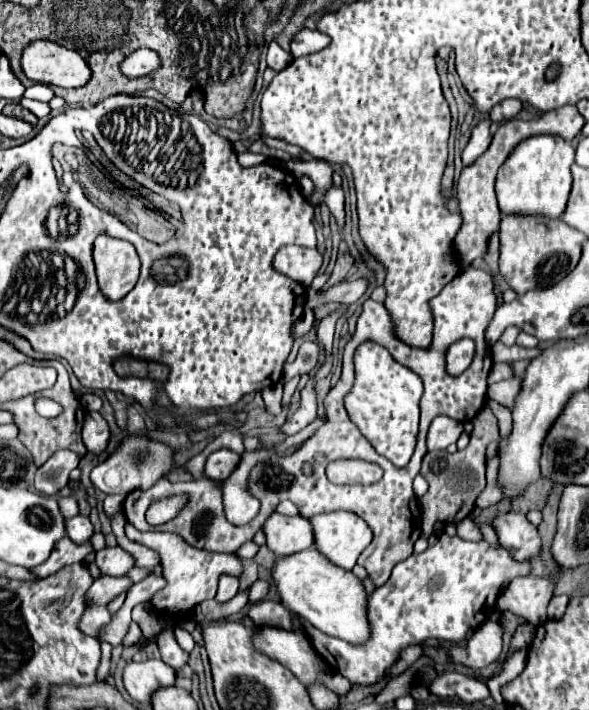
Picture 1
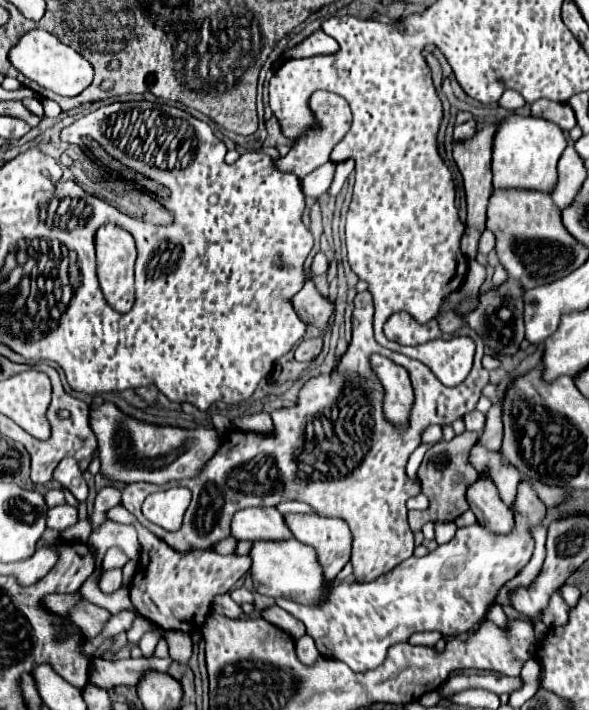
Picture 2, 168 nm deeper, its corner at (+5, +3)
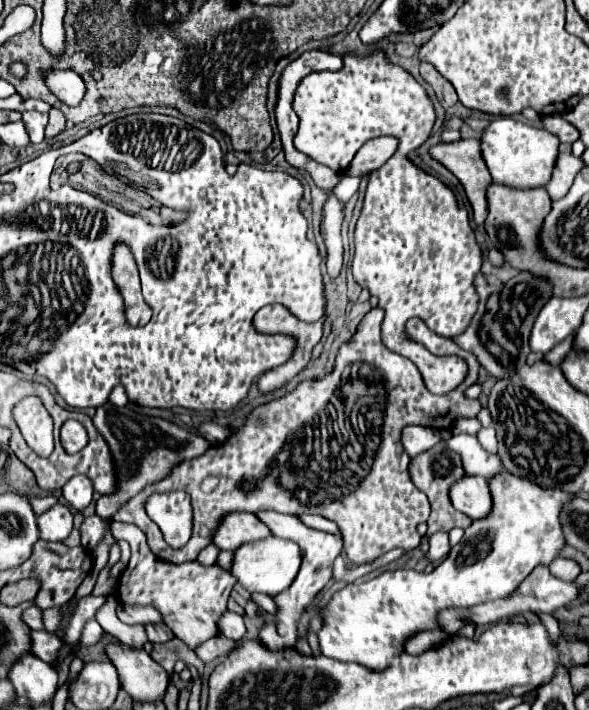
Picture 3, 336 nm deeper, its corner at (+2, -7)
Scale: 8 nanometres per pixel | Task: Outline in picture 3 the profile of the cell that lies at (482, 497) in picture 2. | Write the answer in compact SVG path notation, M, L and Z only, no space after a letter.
M463 476L453 484L449 492L453 506L467 514L471 520L483 520L493 510L493 498L489 492L489 484L481 476Z

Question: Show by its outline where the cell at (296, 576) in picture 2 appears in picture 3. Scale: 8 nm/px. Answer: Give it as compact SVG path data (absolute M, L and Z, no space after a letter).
M273 536L269 540L249 542L249 544L243 544L241 548L237 548L233 566L231 566L239 584L243 584L249 592L261 592L267 596L277 596L277 594L285 592L297 578L299 568L301 568L301 552L299 552L297 544L283 540L283 538L273 538Z

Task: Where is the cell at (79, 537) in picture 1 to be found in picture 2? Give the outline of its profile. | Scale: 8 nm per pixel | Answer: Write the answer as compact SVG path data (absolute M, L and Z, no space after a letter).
M62 504L62 506L54 506L48 510L48 528L52 530L66 530L70 526L74 526L78 522L78 510L70 504Z

